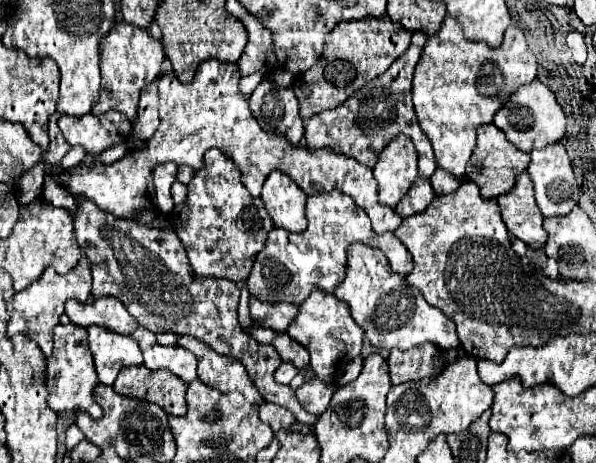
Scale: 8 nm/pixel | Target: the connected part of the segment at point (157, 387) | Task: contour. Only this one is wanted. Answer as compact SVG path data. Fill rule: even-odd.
M144 365L122 369L114 381L116 393L156 403L172 415L186 415L186 389L188 385L170 371L150 371Z

